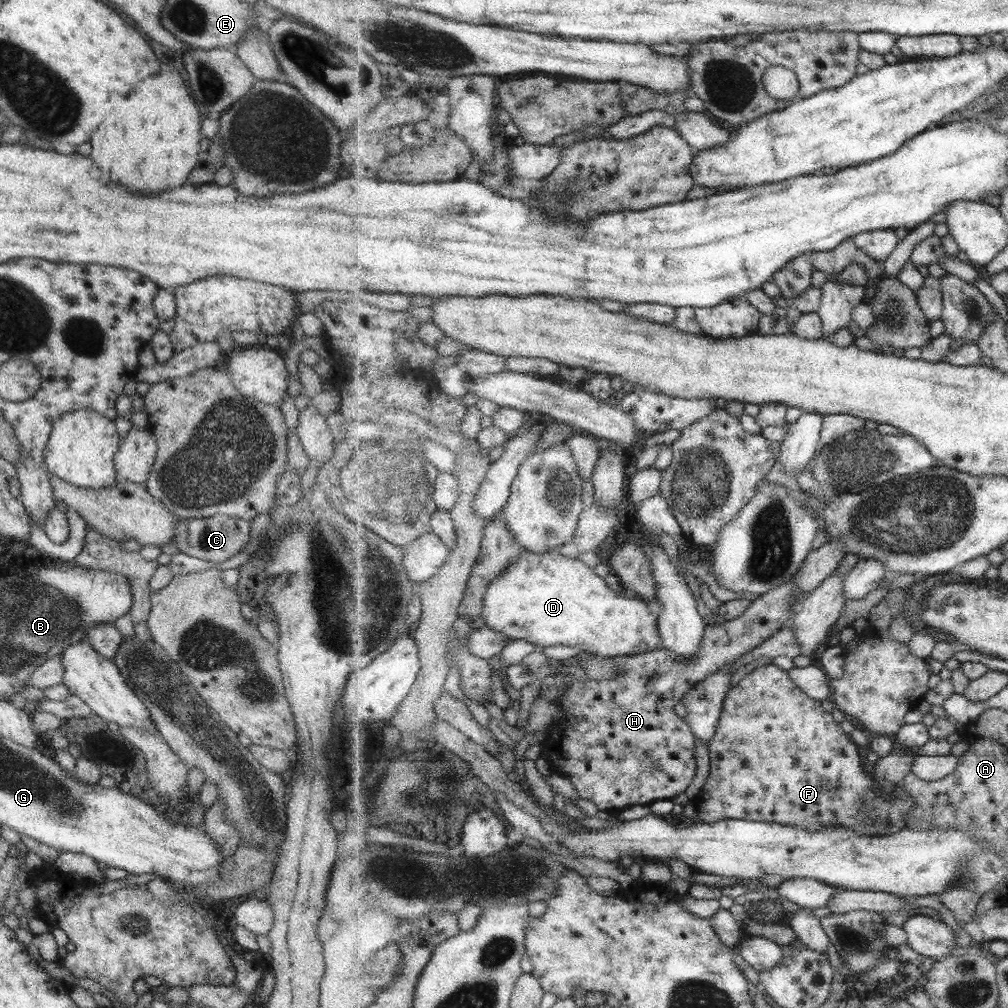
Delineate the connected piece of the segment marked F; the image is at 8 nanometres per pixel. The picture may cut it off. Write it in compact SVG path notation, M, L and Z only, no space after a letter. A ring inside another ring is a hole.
M776 664L757 668L749 674L736 687L729 692L725 702L723 715L717 733L711 740L710 760L711 770L707 783L702 791L693 800L699 811L699 821L703 823L716 823L727 819L737 819L757 822L770 822L786 826L801 826L806 830L818 831L826 830L831 826L844 826L852 830L858 830L869 836L893 834L902 825L903 815L912 812L915 802L903 785L892 786L890 782L879 781L875 776L870 776L870 772L864 768L864 758L860 754L860 745L852 742L852 737L844 732L840 723L834 720L834 714L826 712L822 702L814 700L803 688L800 688L786 670L782 670Z

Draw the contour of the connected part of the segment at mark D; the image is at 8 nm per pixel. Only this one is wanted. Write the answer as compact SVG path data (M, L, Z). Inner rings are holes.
M525 550L522 556L522 560L514 566L510 566L510 570L506 570L506 574L502 574L496 580L492 581L490 584L489 593L486 594L486 610L483 616L483 622L485 626L489 626L502 634L505 634L509 640L529 640L534 644L539 644L544 647L558 646L558 645L570 645L582 647L584 650L584 655L588 652L594 652L598 657L614 657L614 656L629 656L634 657L636 655L652 652L653 650L658 650L661 648L661 627L659 626L659 613L656 606L646 602L639 596L634 596L634 594L620 594L620 592L614 592L610 590L608 582L594 572L594 568L590 568L588 564L584 564L582 560L570 558L570 556L562 556L559 551L548 552L548 554L536 554L536 552Z

